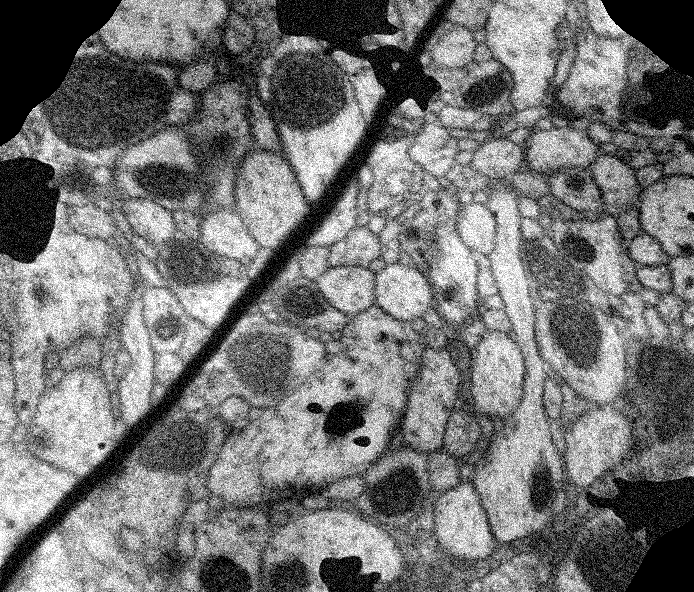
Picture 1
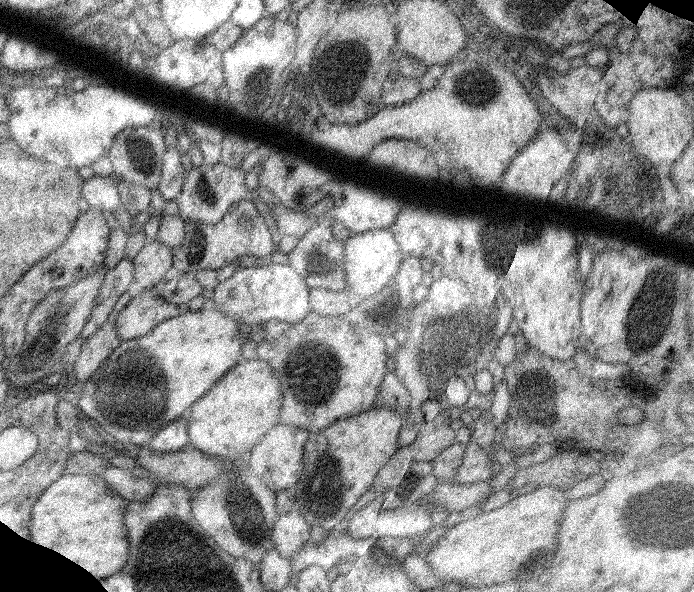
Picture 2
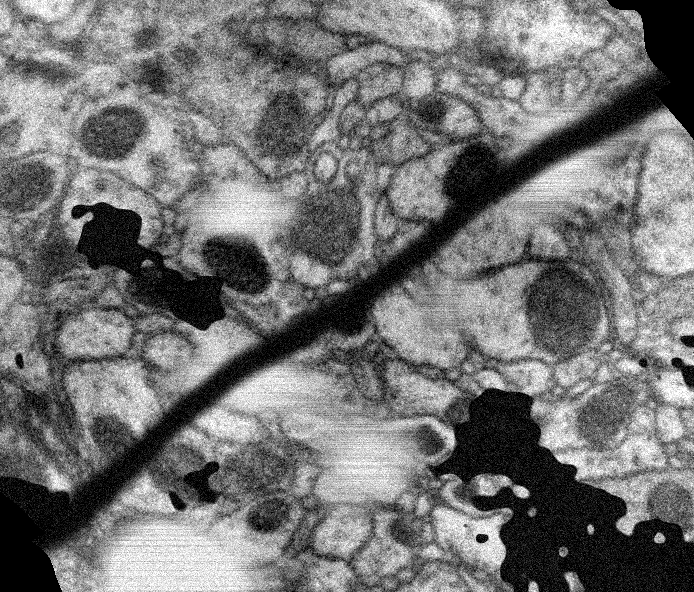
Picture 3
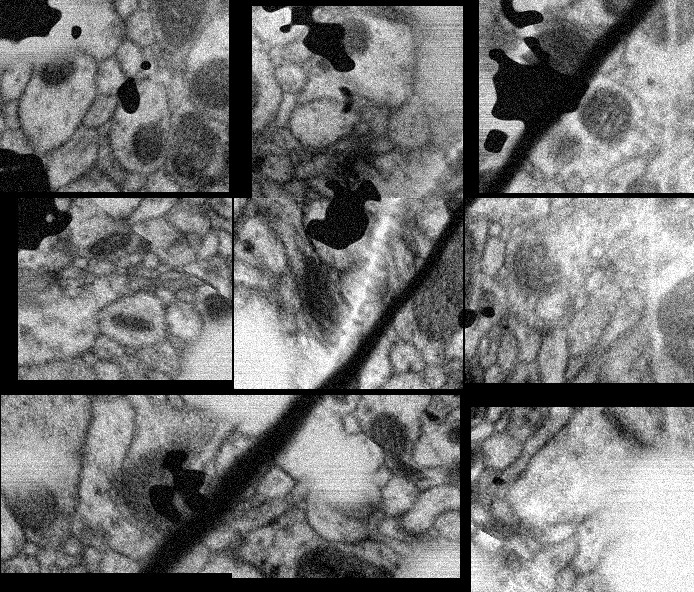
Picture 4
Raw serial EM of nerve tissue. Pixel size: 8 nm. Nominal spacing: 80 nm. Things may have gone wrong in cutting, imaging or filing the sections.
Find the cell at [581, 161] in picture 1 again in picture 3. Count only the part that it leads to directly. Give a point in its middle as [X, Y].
[391, 548]

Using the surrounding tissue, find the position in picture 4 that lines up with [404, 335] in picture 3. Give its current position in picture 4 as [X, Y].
[301, 360]

